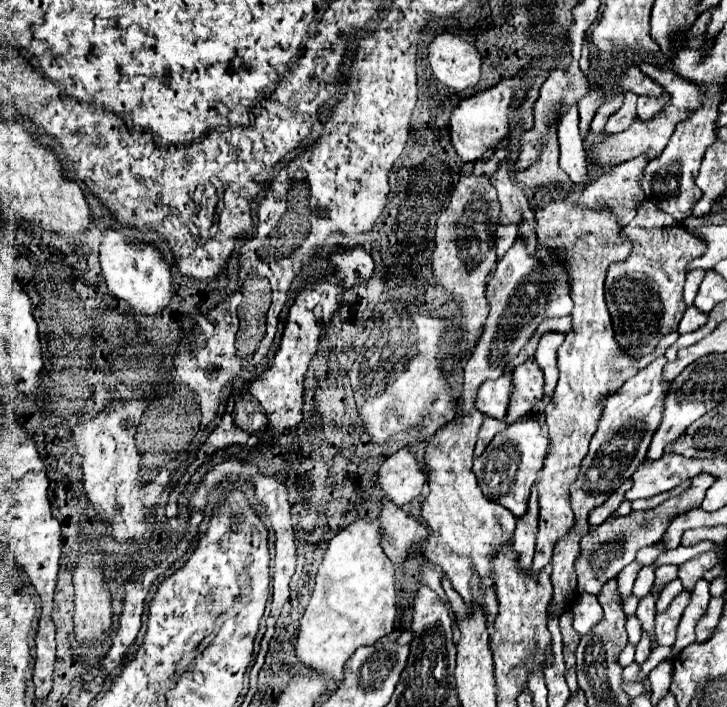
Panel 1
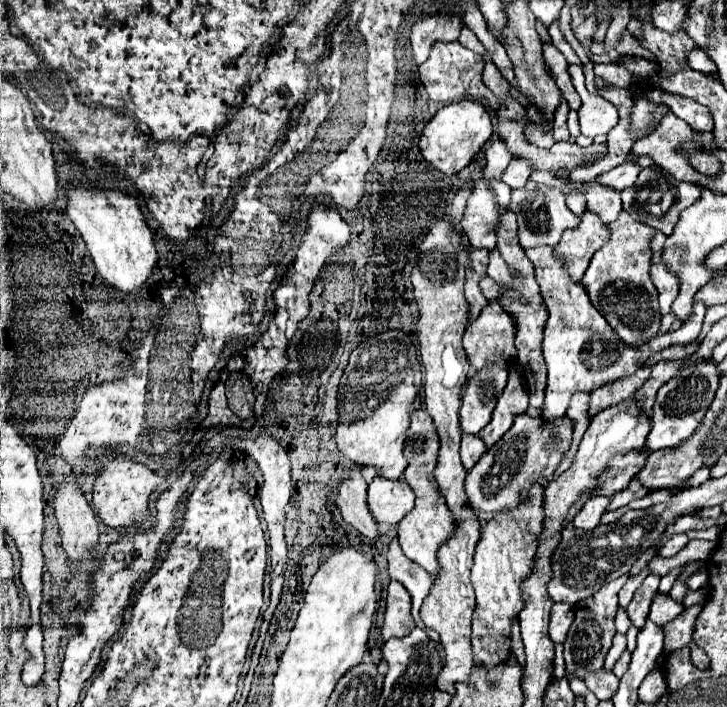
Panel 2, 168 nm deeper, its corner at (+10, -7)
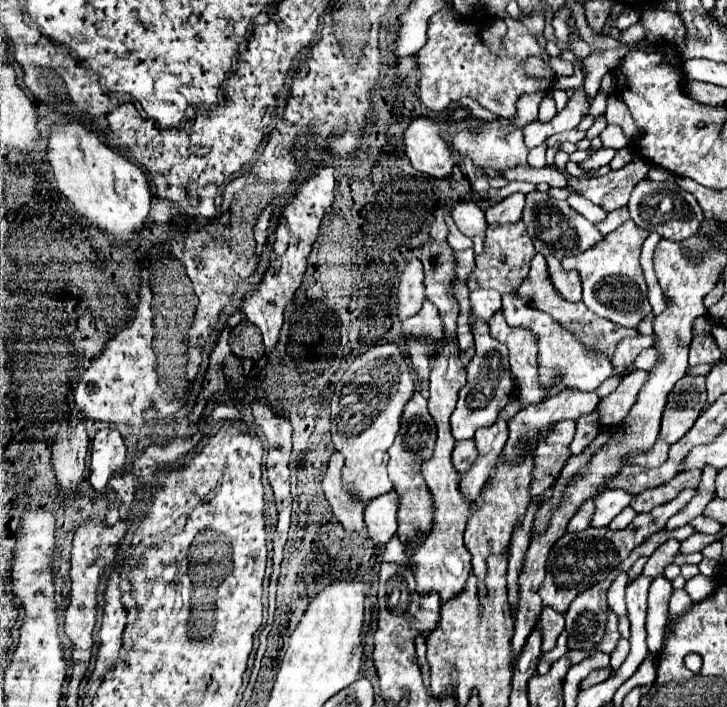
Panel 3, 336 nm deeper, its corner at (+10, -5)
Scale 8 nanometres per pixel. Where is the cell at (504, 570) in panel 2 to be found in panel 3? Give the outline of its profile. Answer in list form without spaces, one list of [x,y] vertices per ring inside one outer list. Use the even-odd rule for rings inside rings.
[[[528,457],[522,465],[496,465],[486,489],[482,491],[480,501],[476,501],[476,513],[468,519],[464,541],[466,549],[472,555],[472,571],[478,577],[478,595],[486,593],[486,557],[502,555],[510,543],[510,537],[516,525],[524,519],[524,513],[532,501],[530,495],[530,481],[532,481],[532,457]]]

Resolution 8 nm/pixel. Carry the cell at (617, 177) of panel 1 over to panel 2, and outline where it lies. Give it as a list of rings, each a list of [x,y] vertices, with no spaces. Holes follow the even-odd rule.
[[[590,211],[580,217],[578,229],[564,231],[560,243],[554,247],[554,255],[574,281],[582,279],[594,251],[598,251],[604,241],[608,241],[606,231],[608,227],[600,223],[600,219],[596,219],[596,215]]]

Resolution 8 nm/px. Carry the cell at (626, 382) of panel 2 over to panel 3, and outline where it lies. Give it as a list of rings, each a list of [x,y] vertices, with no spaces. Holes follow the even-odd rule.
[[[592,411],[590,415],[582,417],[582,421],[576,421],[576,433],[574,439],[570,443],[570,451],[572,453],[582,453],[582,449],[594,439],[594,435],[598,433],[598,413]]]

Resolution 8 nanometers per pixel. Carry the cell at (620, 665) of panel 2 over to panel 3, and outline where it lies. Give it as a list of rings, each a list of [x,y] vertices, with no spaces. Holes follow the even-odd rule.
[[[620,639],[618,649],[610,655],[610,667],[612,670],[618,670],[630,653],[630,643],[628,639]]]

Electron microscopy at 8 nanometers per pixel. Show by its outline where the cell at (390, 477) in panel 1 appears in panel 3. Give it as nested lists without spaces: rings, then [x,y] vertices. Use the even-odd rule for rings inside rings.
[[[394,489],[386,495],[374,497],[366,505],[364,523],[368,529],[368,537],[374,543],[388,543],[392,539],[392,535],[396,535],[398,507],[400,507],[400,495],[394,493]]]

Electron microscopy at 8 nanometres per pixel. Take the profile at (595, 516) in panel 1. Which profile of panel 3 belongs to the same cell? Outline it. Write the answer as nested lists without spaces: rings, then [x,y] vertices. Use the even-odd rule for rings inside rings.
[[[584,501],[584,505],[580,507],[580,511],[572,517],[572,521],[568,523],[568,531],[570,533],[578,533],[584,531],[586,527],[590,527],[590,519],[594,515],[594,501]]]

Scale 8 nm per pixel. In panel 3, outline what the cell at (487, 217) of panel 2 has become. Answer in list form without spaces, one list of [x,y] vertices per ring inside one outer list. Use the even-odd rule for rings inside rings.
[[[464,201],[452,209],[452,217],[458,229],[474,241],[474,251],[476,255],[480,255],[484,251],[484,237],[488,229],[482,207],[476,201]]]

